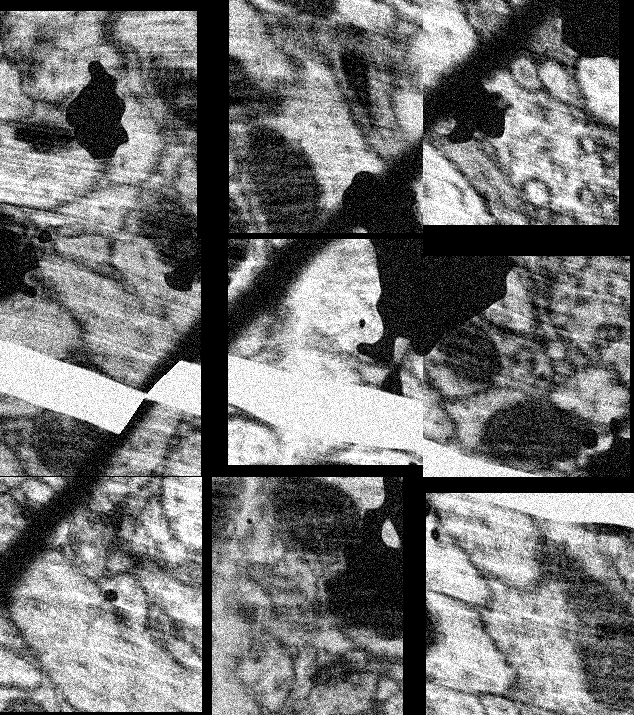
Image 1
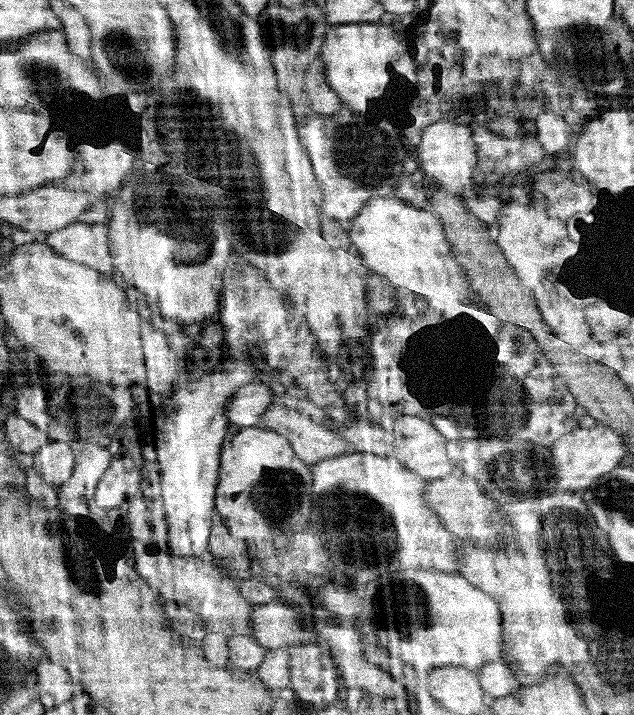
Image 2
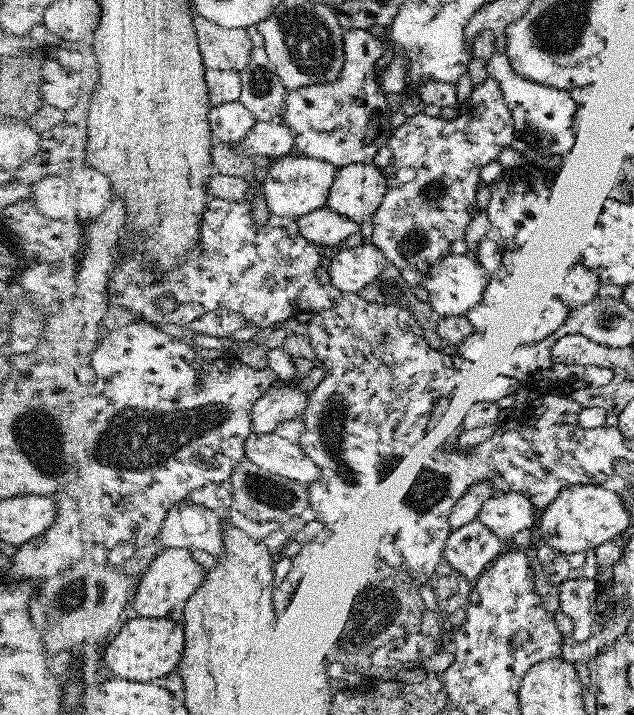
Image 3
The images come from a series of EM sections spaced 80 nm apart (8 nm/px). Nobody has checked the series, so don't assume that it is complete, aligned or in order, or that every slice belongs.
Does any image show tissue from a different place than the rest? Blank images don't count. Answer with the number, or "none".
3

